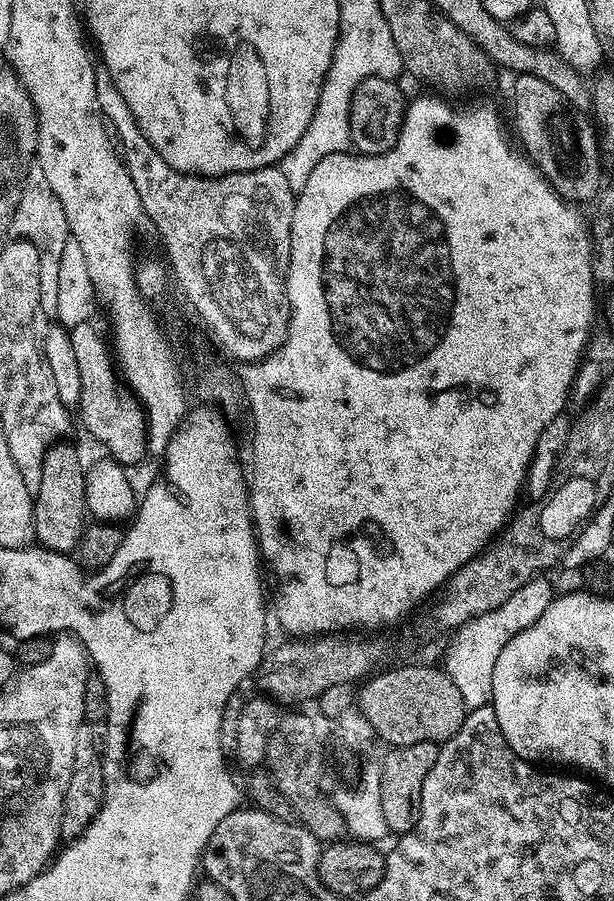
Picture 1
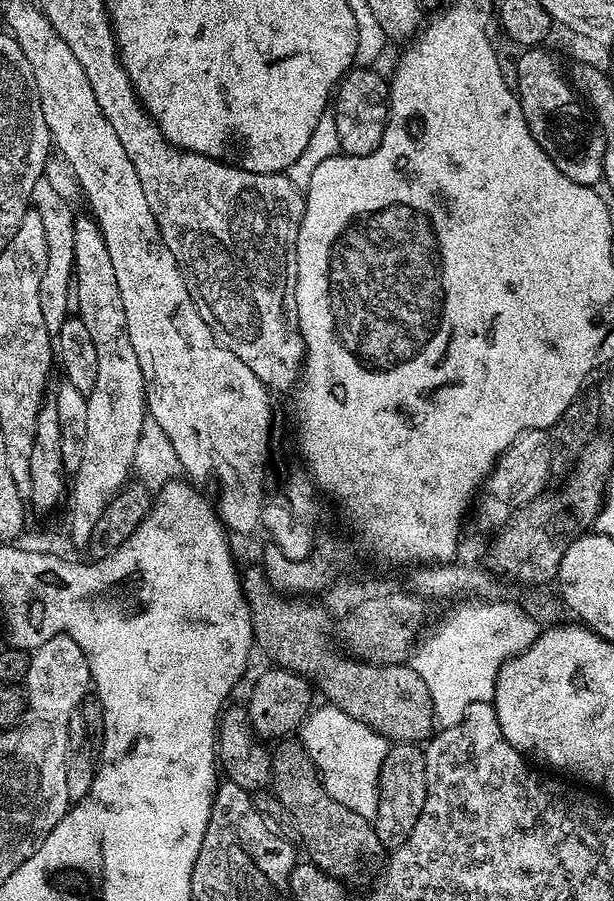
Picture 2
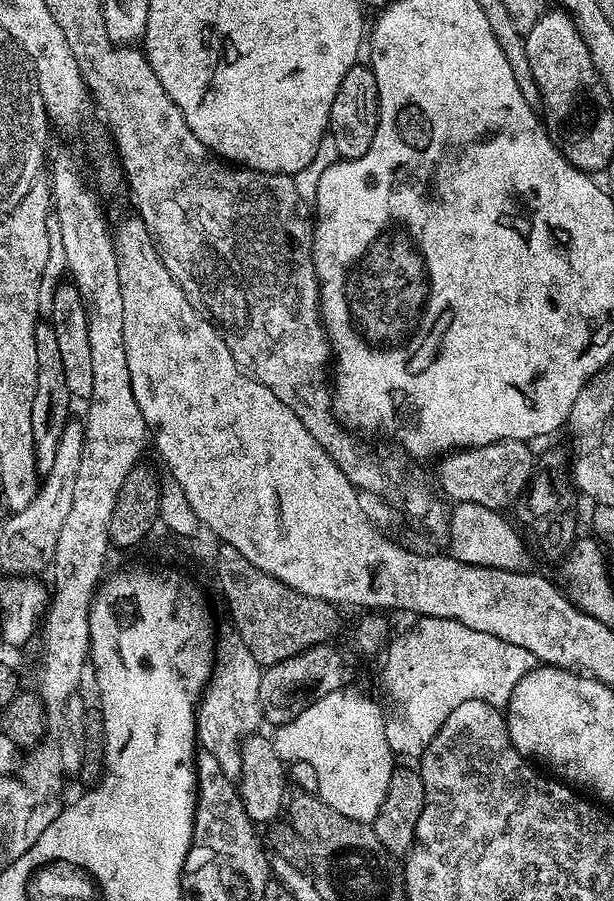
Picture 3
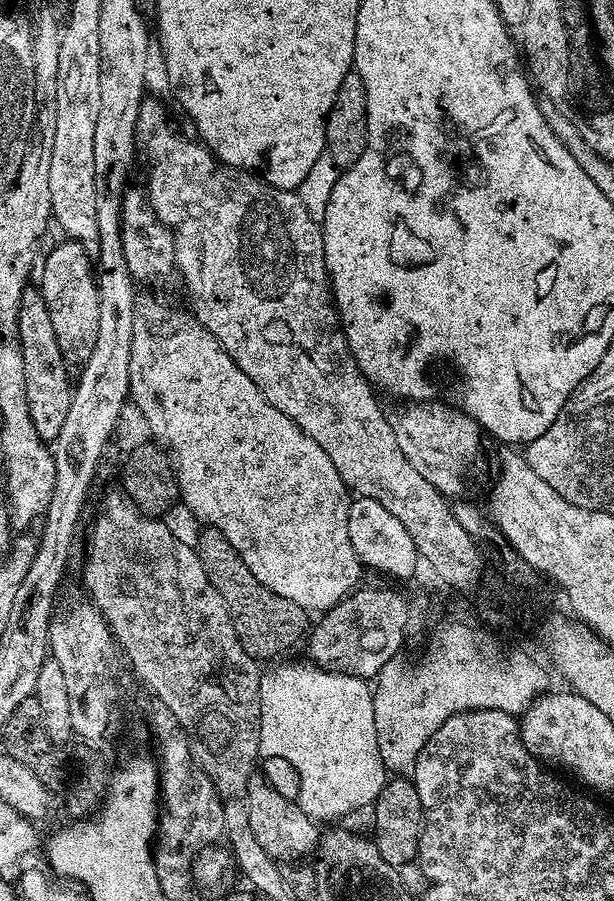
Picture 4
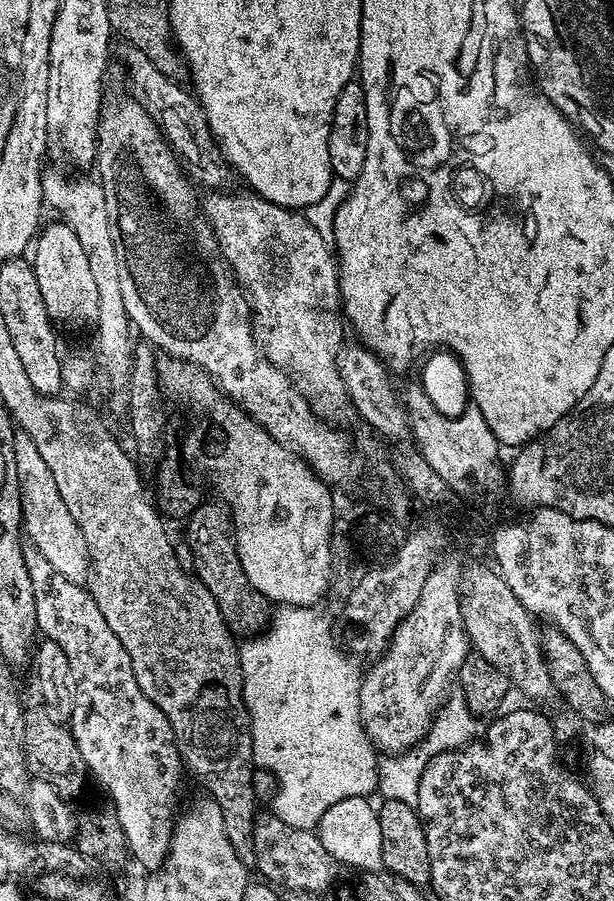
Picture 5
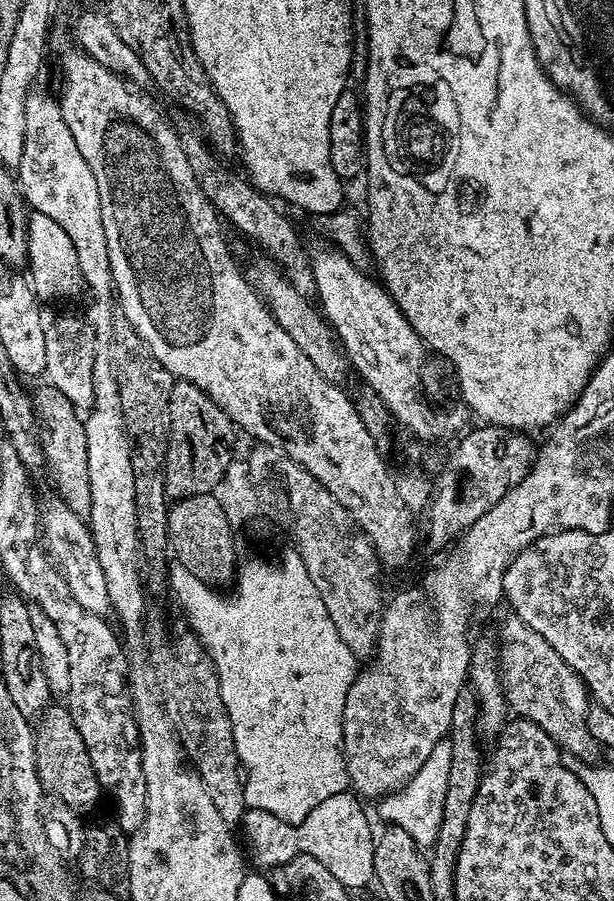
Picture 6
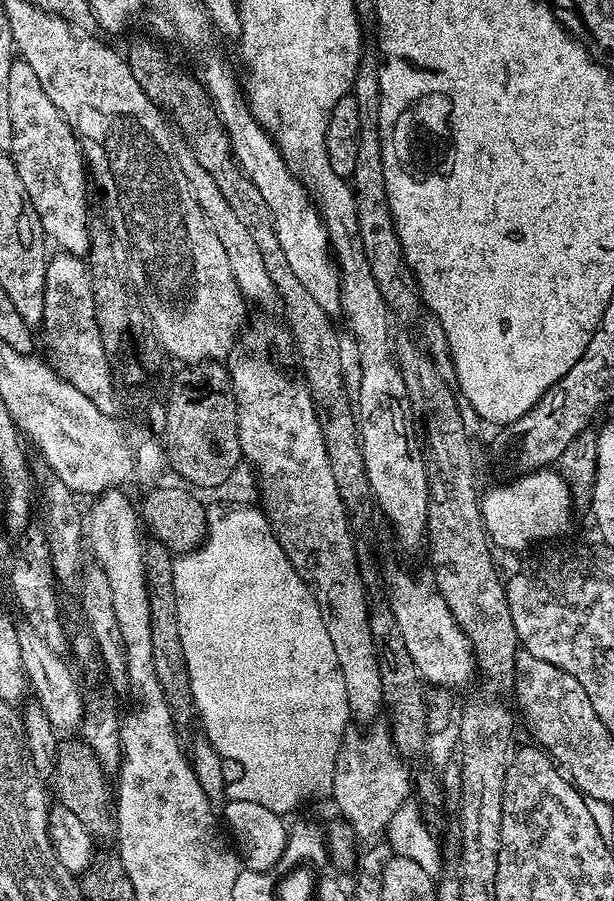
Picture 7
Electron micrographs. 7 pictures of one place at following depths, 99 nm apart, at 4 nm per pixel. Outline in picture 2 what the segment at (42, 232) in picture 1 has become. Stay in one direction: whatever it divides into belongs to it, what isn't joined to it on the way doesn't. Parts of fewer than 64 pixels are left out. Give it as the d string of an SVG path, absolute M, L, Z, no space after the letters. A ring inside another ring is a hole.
M43 176L34 184L31 191L33 209L42 218L45 227L47 242L46 271L42 274L41 297L42 318L45 319L46 330L53 336L58 333L62 324L68 319L72 304L72 283L74 280L74 226L76 225L76 212L73 211L69 202L58 192L57 188Z

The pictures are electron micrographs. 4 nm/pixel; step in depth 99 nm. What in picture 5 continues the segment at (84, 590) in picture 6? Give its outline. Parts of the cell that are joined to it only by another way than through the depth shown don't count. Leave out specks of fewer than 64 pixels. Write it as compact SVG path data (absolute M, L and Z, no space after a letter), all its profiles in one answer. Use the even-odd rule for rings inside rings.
M21 430L17 431L12 445L14 446L14 466L20 483L22 532L27 543L36 548L38 554L42 554L42 558L46 558L46 562L50 562L50 566L54 566L54 570L58 570L58 574L62 574L62 578L66 578L75 584L84 584L90 576L88 547L85 539L82 538L78 522L74 522L74 514L70 514L70 510L66 510L66 502L62 502L62 494L58 494L58 482L54 480L54 474L50 472L50 466L46 466L42 454L38 454L38 446L28 437L27 433Z

